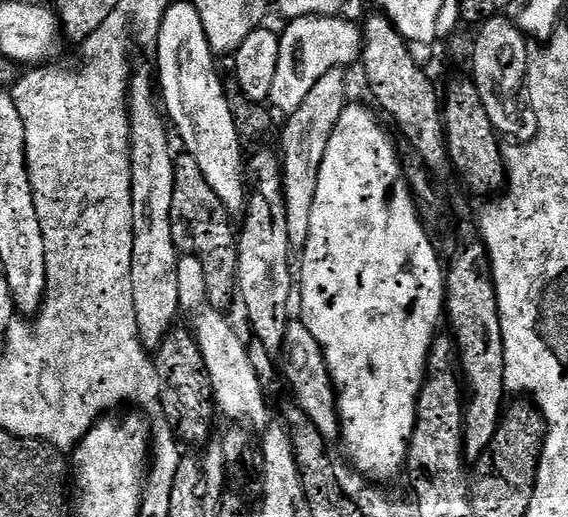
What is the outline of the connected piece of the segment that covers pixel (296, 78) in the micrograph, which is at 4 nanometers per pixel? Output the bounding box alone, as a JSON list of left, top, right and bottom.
[268,16,362,116]

